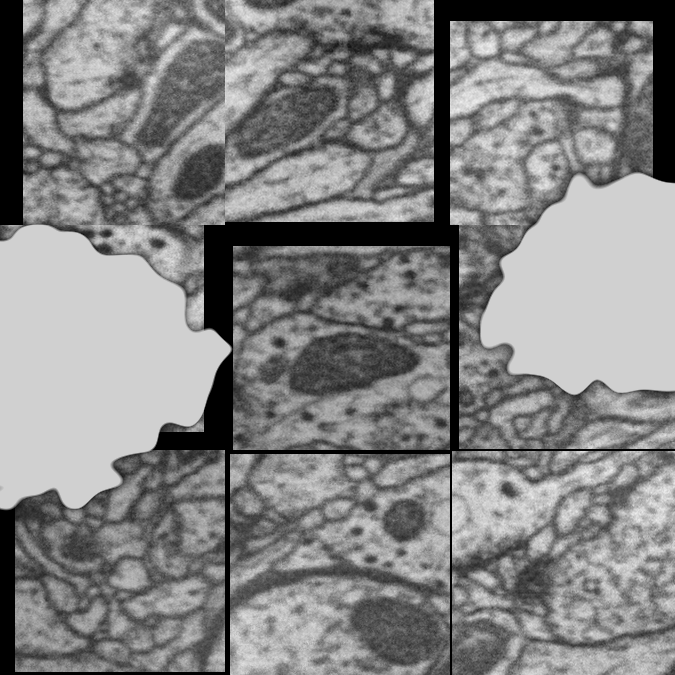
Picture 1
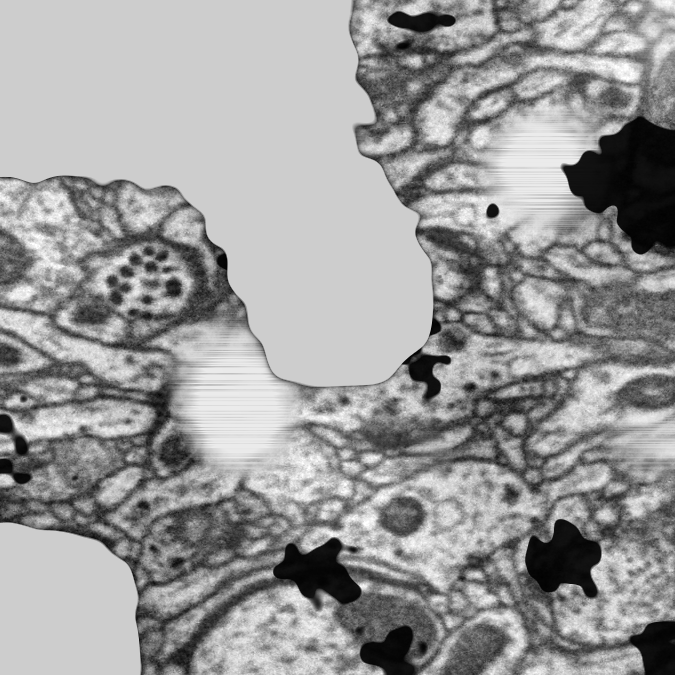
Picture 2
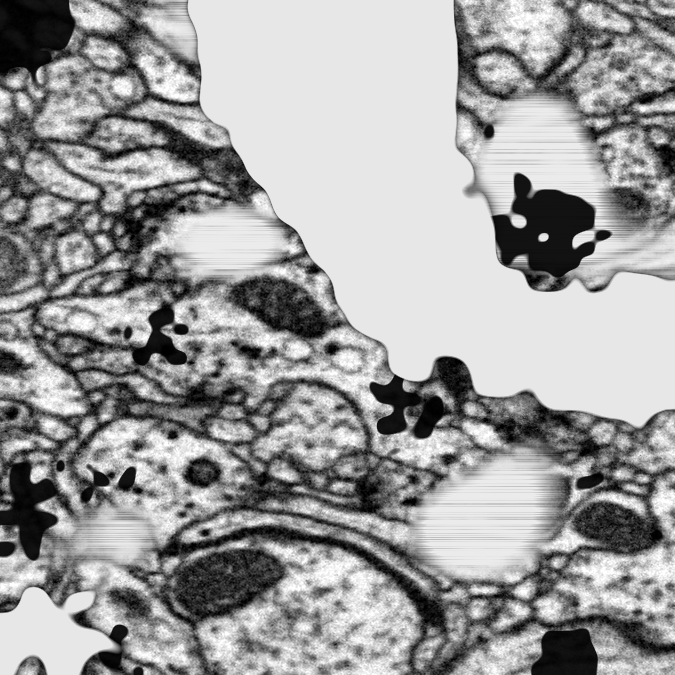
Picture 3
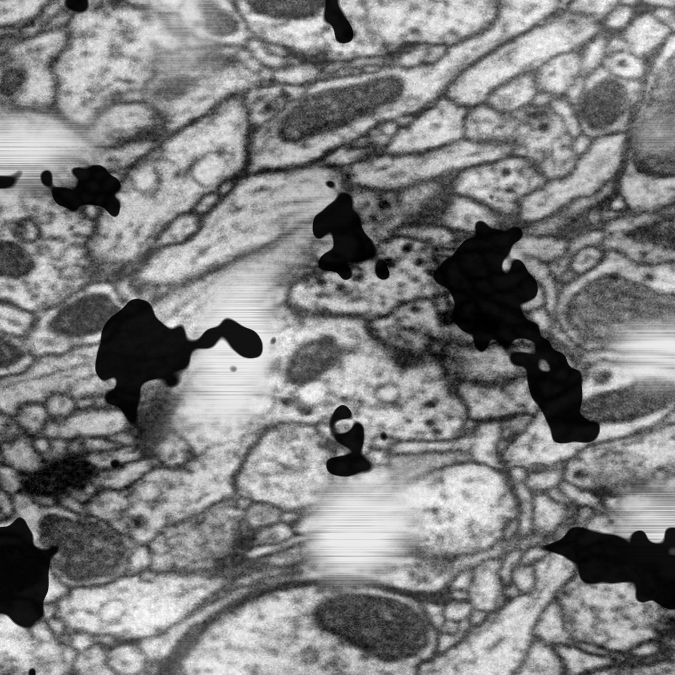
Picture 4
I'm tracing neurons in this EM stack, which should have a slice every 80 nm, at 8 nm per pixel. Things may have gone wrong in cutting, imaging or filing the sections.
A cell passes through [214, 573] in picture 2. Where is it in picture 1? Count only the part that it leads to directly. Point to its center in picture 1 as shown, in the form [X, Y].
[172, 598]

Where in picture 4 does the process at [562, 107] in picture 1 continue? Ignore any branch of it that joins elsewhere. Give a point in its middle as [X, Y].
[539, 134]

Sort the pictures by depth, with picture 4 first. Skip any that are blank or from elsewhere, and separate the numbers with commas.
4, 3, 2, 1

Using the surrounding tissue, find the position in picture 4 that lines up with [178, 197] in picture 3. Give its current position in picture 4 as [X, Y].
[429, 241]

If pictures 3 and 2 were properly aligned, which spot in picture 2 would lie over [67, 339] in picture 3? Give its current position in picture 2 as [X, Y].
[540, 383]

